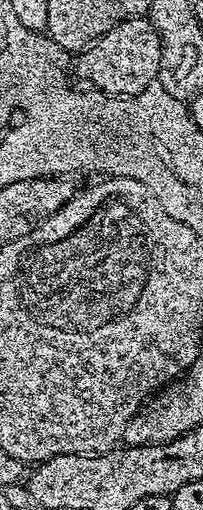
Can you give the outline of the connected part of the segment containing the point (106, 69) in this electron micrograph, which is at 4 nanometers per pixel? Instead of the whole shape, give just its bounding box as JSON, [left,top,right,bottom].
[74,16,162,96]

